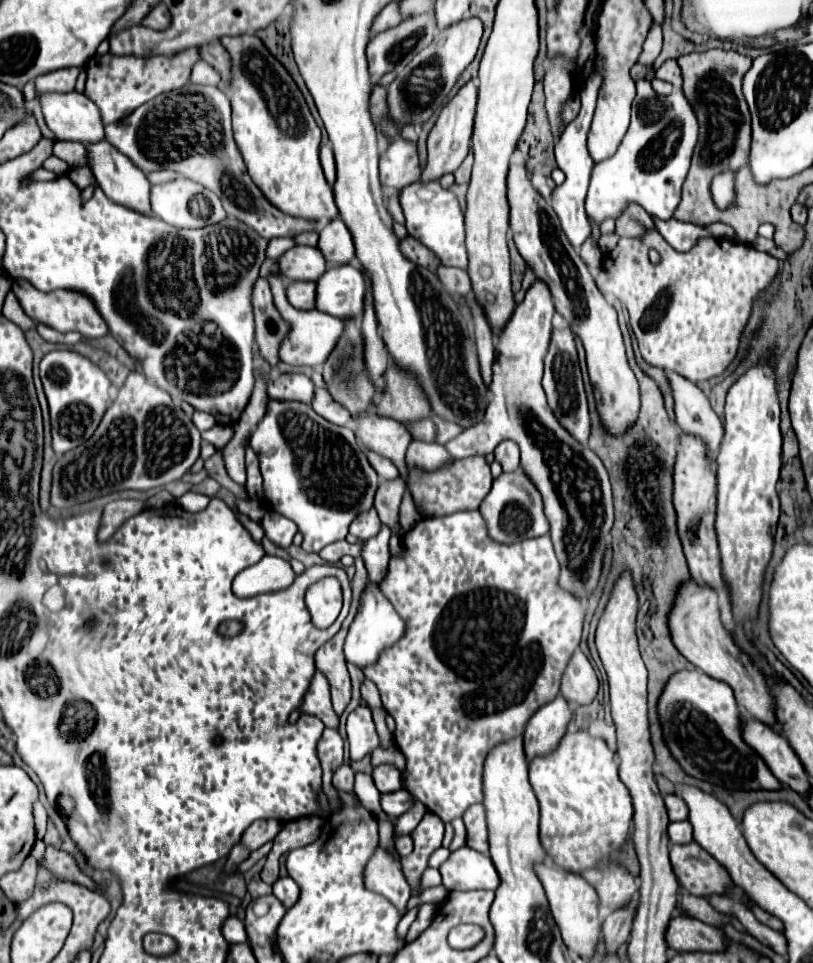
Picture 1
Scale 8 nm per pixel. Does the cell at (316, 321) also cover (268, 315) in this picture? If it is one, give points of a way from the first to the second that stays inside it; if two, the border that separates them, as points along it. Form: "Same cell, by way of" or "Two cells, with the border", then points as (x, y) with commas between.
Two cells, with the border (267, 278), (272, 291), (274, 306), (280, 313), (280, 316), (289, 324), (288, 333), (280, 342), (278, 350), (280, 361)

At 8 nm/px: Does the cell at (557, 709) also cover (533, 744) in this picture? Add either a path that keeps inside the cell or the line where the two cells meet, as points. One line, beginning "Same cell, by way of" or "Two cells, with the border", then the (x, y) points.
Same cell, by way of (541, 738)

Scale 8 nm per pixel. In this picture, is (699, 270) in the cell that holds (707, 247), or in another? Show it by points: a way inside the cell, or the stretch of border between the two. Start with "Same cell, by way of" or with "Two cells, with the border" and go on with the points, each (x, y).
Same cell, by way of (704, 258), (703, 268)

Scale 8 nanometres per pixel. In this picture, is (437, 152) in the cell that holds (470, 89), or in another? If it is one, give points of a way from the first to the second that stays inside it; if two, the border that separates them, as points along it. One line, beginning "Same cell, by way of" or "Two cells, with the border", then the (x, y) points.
Same cell, by way of (448, 134)

